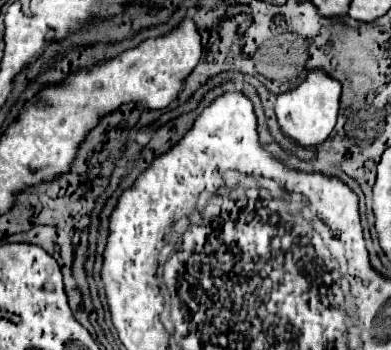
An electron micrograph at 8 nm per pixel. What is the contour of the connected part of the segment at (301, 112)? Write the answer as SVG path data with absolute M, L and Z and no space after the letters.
M311 71L297 89L279 95L275 101L275 115L281 133L305 149L319 147L335 127L339 113L339 95L341 95L339 81L331 79L323 71Z

